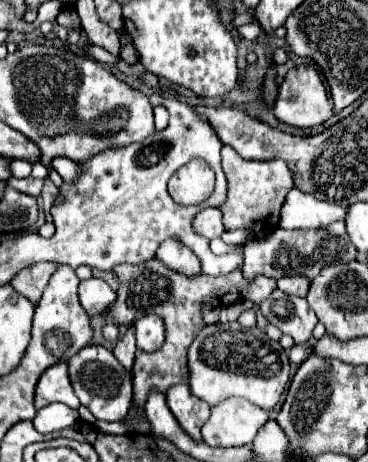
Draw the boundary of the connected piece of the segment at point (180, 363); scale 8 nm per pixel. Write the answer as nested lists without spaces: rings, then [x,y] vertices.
[[[149,259],[145,263],[139,263],[139,265],[123,265],[123,267],[117,267],[115,273],[119,273],[119,291],[117,291],[117,299],[111,303],[111,307],[107,307],[107,311],[101,315],[101,317],[111,317],[113,321],[117,321],[119,325],[129,325],[133,323],[135,319],[143,317],[143,315],[159,315],[165,323],[165,345],[161,349],[147,353],[137,349],[135,353],[135,363],[133,367],[133,373],[135,373],[135,379],[133,379],[133,409],[129,411],[129,415],[135,413],[135,407],[143,407],[145,405],[145,399],[147,399],[147,393],[151,387],[157,387],[161,393],[167,391],[167,387],[175,385],[175,383],[187,383],[187,349],[189,345],[193,343],[195,335],[201,331],[201,303],[211,303],[211,305],[227,305],[227,303],[233,303],[233,301],[241,301],[241,299],[249,299],[253,303],[261,303],[263,299],[267,299],[275,289],[275,279],[271,277],[265,277],[265,275],[259,275],[255,277],[253,281],[245,279],[243,277],[243,271],[241,269],[235,269],[231,271],[229,275],[221,275],[221,277],[211,277],[211,275],[197,275],[195,279],[193,277],[187,277],[183,273],[177,273],[173,269],[169,269],[167,265],[163,265],[159,259]]]

